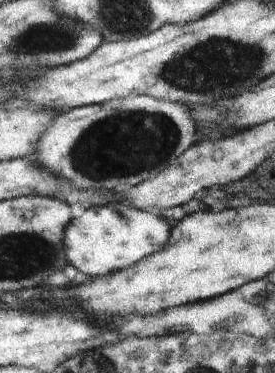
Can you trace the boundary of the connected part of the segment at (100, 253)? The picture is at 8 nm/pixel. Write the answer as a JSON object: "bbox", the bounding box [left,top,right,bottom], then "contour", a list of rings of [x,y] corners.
{"bbox":[65,202,170,276],"contour":[[[119,202],[91,206],[75,212],[65,231],[67,263],[73,265],[80,276],[106,276],[158,252],[170,239],[169,232],[161,215],[155,216]]]}

